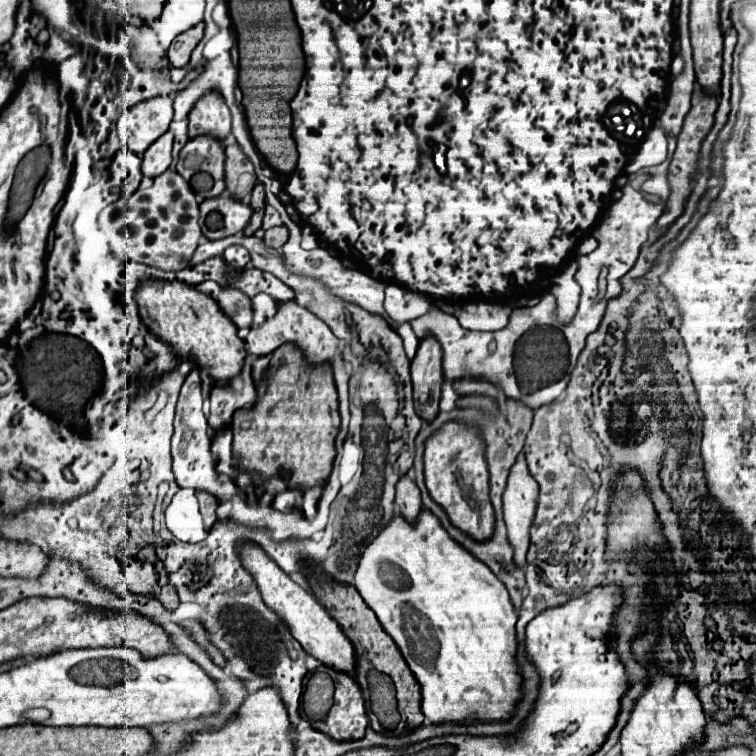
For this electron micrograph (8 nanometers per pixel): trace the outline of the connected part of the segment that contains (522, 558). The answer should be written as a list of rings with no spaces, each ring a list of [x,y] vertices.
[[[524,453],[518,455],[518,461],[510,469],[508,485],[502,497],[504,503],[504,523],[508,529],[508,541],[514,549],[514,563],[518,567],[526,565],[526,553],[530,545],[530,527],[538,507],[538,483],[530,477]]]

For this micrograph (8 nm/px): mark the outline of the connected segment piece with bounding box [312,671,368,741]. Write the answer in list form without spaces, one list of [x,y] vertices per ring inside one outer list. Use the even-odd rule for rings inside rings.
[[[336,673],[334,705],[324,719],[312,721],[312,727],[332,739],[360,739],[368,727],[368,715],[360,685],[346,673]]]

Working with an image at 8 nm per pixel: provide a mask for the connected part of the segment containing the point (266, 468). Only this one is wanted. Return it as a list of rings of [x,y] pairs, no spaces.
[[[280,345],[276,351],[284,353],[284,363],[280,363],[264,381],[260,381],[256,403],[250,409],[238,409],[232,417],[234,455],[242,457],[240,469],[244,471],[260,471],[264,479],[284,471],[288,473],[290,487],[306,489],[328,479],[336,455],[334,439],[340,427],[340,415],[332,365],[310,365],[296,345]]]

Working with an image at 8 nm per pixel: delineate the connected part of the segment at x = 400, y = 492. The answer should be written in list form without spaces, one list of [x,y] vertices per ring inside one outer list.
[[[400,477],[398,485],[396,485],[396,509],[402,517],[406,517],[408,521],[414,521],[422,509],[422,501],[420,501],[420,489],[418,485],[414,485],[414,479]]]

